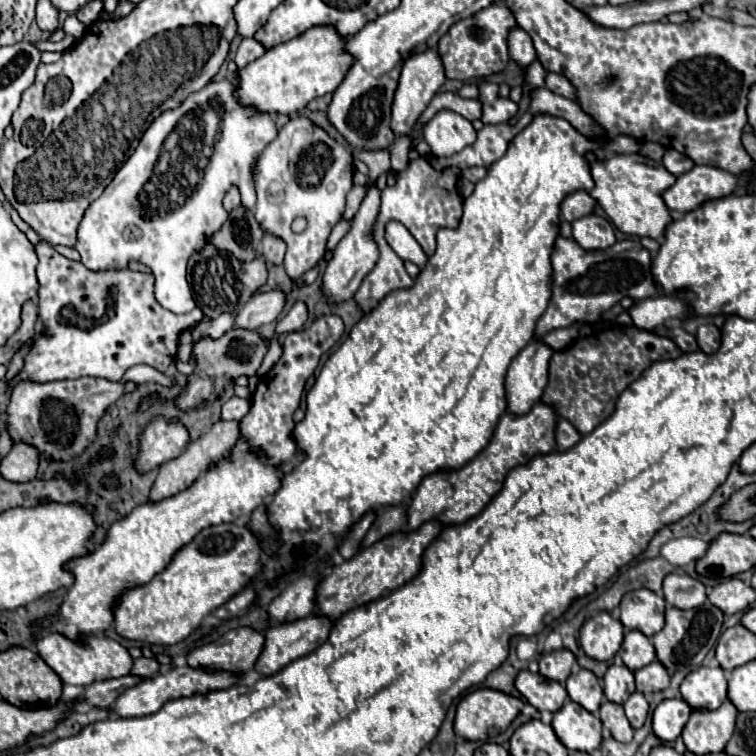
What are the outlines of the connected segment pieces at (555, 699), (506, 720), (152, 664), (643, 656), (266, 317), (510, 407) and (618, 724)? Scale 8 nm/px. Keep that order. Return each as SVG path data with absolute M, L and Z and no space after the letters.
M521 671L515 677L517 691L537 709L537 711L559 711L567 699L567 691L561 683L549 681L531 671Z
M477 689L473 693L467 693L459 705L455 715L455 735L463 737L467 741L485 741L487 737L495 737L503 733L511 721L521 713L523 701L511 695L505 695L495 689Z
M141 657L135 661L133 669L131 669L131 675L135 677L141 677L141 679L149 679L153 675L157 675L161 671L161 665L153 659L147 659L147 657Z
M627 631L619 655L627 669L637 671L655 661L655 647L651 645L649 637L641 635L641 631Z
M269 291L269 293L257 293L253 295L241 311L235 315L233 327L245 327L245 329L257 329L265 323L271 323L277 319L285 305L287 295L279 291Z
M537 337L511 361L507 371L507 413L525 415L539 399L547 383L551 349Z
M603 701L601 709L599 709L599 719L601 719L603 727L611 731L613 739L617 739L621 743L629 743L633 739L633 727L629 725L621 705L615 705L611 701Z

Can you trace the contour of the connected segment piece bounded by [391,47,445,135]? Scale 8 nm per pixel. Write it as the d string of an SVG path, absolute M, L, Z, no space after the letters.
M429 47L421 53L411 55L405 63L403 63L403 71L401 71L401 79L399 79L399 87L395 91L395 101L393 101L393 113L391 113L391 129L397 135L403 133L411 133L417 117L423 113L423 109L429 105L429 101L433 99L433 95L437 93L437 89L445 83L445 67L441 63L441 55L437 55L437 47Z

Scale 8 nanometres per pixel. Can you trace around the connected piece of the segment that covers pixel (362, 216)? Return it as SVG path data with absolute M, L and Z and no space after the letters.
M377 185L369 187L369 193L365 197L365 201L361 203L357 215L353 217L353 225L349 229L349 233L339 241L339 245L335 247L333 259L327 263L327 269L323 273L323 283L321 283L321 293L329 303L341 303L341 301L349 301L353 299L355 291L359 289L363 277L375 267L377 257L379 257L379 249L371 237L371 225L377 217L379 211L379 189Z

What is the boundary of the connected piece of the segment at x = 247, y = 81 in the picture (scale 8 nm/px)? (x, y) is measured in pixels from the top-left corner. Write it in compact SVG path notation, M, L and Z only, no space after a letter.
M311 27L297 39L265 51L263 57L239 69L233 95L243 107L253 107L255 113L291 115L303 109L311 99L335 91L343 81L349 65L353 63L351 55L343 51L343 45L345 39L337 35L333 27Z

